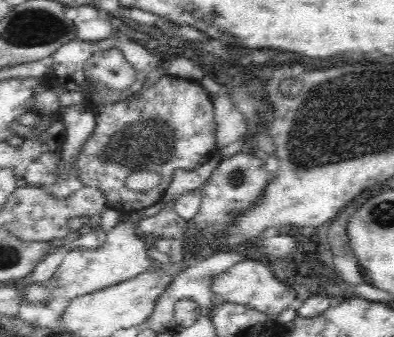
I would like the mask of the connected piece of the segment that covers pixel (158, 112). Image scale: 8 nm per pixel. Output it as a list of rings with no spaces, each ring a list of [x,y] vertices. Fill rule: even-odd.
[[[164,75],[153,86],[143,88],[137,95],[124,103],[111,105],[106,101],[106,106],[102,106],[101,110],[95,113],[95,117],[96,130],[94,130],[90,142],[82,148],[78,162],[76,162],[78,163],[78,171],[80,171],[80,180],[85,186],[104,191],[106,199],[108,199],[108,206],[120,213],[137,212],[161,202],[176,170],[192,172],[192,170],[200,168],[202,164],[206,164],[218,150],[215,143],[216,125],[213,100],[208,95],[208,91],[197,81]],[[144,169],[160,172],[162,184],[148,190],[148,192],[130,190],[125,185],[125,180],[133,172]]]

